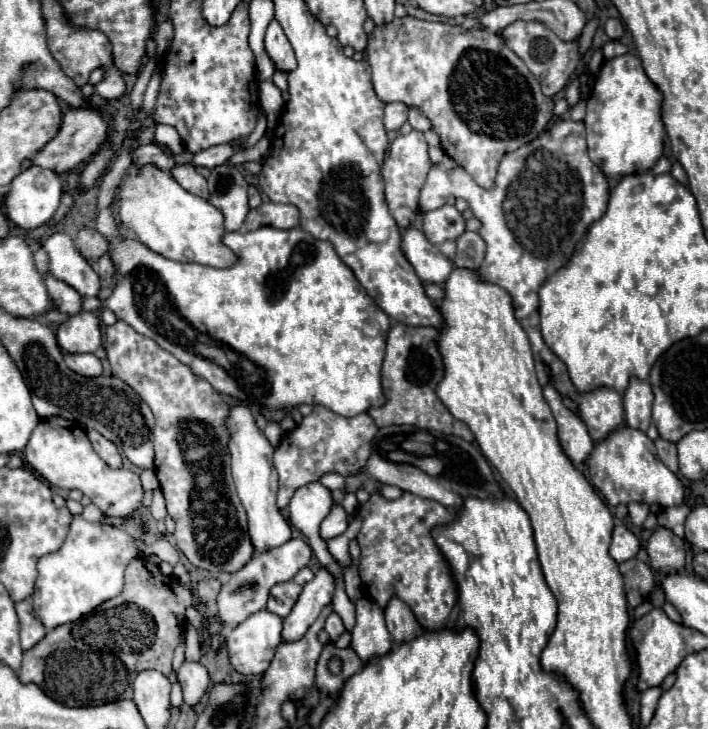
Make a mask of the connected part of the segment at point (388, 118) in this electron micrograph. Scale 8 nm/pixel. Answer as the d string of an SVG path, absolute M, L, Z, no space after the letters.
M400 102L386 104L386 108L384 108L384 128L386 130L400 130L400 126L406 122L406 118L408 118L408 106L404 106Z

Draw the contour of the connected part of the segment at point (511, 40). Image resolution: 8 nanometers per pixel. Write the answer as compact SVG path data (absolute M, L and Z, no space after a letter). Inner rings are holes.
M512 22L506 26L506 44L524 60L524 64L530 68L530 72L538 78L542 92L546 96L554 96L560 92L570 74L576 70L578 64L578 48L576 42L562 42L552 30L548 30L542 22Z

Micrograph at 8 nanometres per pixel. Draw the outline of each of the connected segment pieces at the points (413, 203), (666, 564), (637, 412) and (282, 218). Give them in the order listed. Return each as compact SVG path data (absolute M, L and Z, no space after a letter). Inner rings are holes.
M412 130L406 136L398 136L388 148L388 154L382 164L382 176L384 176L384 184L386 184L386 202L388 202L388 208L396 220L398 228L402 228L402 230L406 230L418 214L418 194L426 180L430 166L432 166L432 162L428 158L428 144L426 144L422 132Z
M656 526L648 540L648 556L650 566L660 574L672 574L684 570L684 540L678 538L672 530L664 526Z
M632 376L628 388L624 390L624 412L630 428L638 428L642 432L648 430L652 422L652 400L654 394L650 382Z
M262 202L258 208L252 208L248 212L244 226L246 230L258 230L262 226L290 230L298 226L298 208L294 208L294 204Z

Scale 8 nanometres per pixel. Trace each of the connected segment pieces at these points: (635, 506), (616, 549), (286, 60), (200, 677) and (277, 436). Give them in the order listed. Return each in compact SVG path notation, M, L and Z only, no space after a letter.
M630 502L628 504L628 514L630 514L630 520L634 526L642 526L648 512L650 512L648 504L642 504L642 502Z
M618 524L612 532L612 544L610 544L610 556L616 562L624 562L636 556L640 548L640 540L634 532L630 532L624 524Z
M272 20L266 30L266 52L278 70L292 72L296 68L294 50L290 48L286 34L282 32L282 26L276 20Z
M184 660L184 664L176 672L176 676L178 676L178 682L182 684L182 690L184 690L184 702L190 706L198 704L198 700L202 698L204 690L210 684L208 670L200 662Z
M270 422L268 426L266 426L266 430L264 430L264 436L270 440L270 444L276 448L278 444L280 444L280 440L282 440L282 430L280 430L280 426L278 424L274 424L274 422Z

